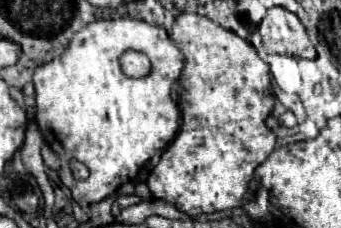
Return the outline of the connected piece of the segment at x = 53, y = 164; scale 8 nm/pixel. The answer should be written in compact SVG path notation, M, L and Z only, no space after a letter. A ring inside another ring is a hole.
M47 144L43 146L41 156L43 156L43 162L45 162L47 168L51 168L51 170L59 170L59 166L61 166L61 164L59 164L59 158L57 158L57 154L55 154Z

